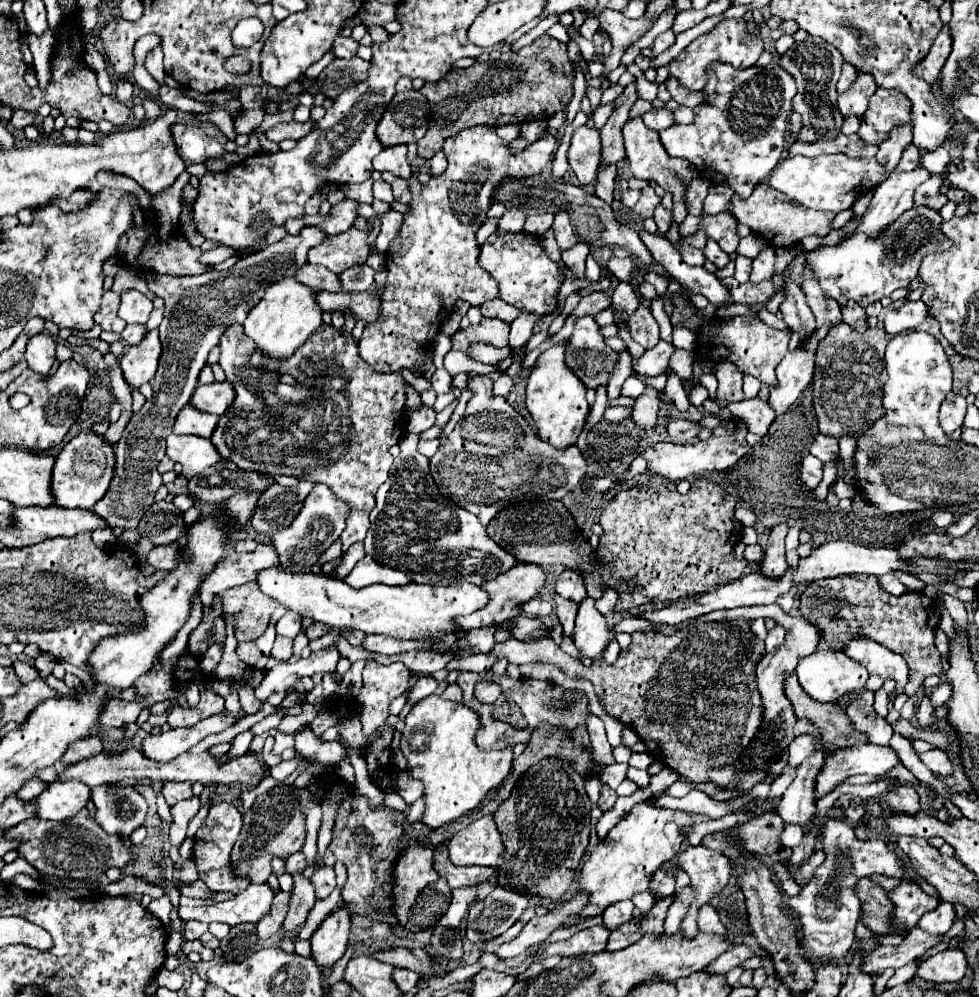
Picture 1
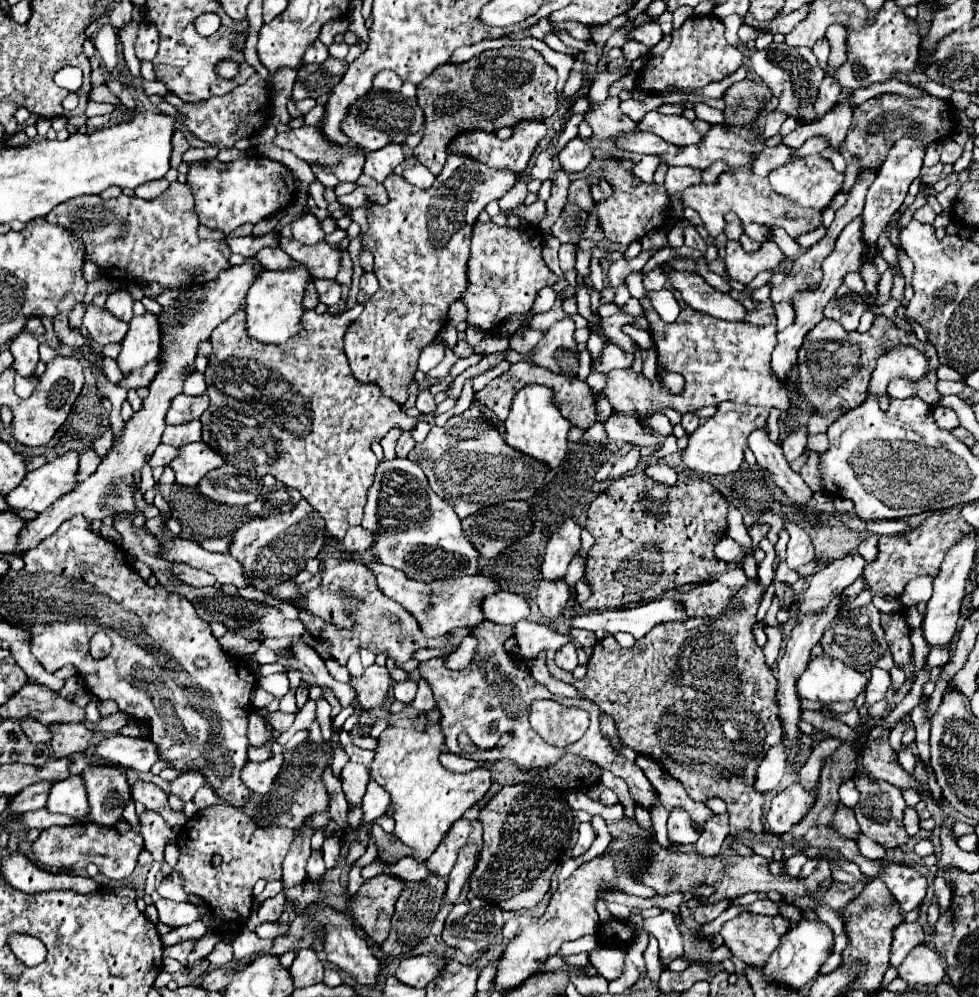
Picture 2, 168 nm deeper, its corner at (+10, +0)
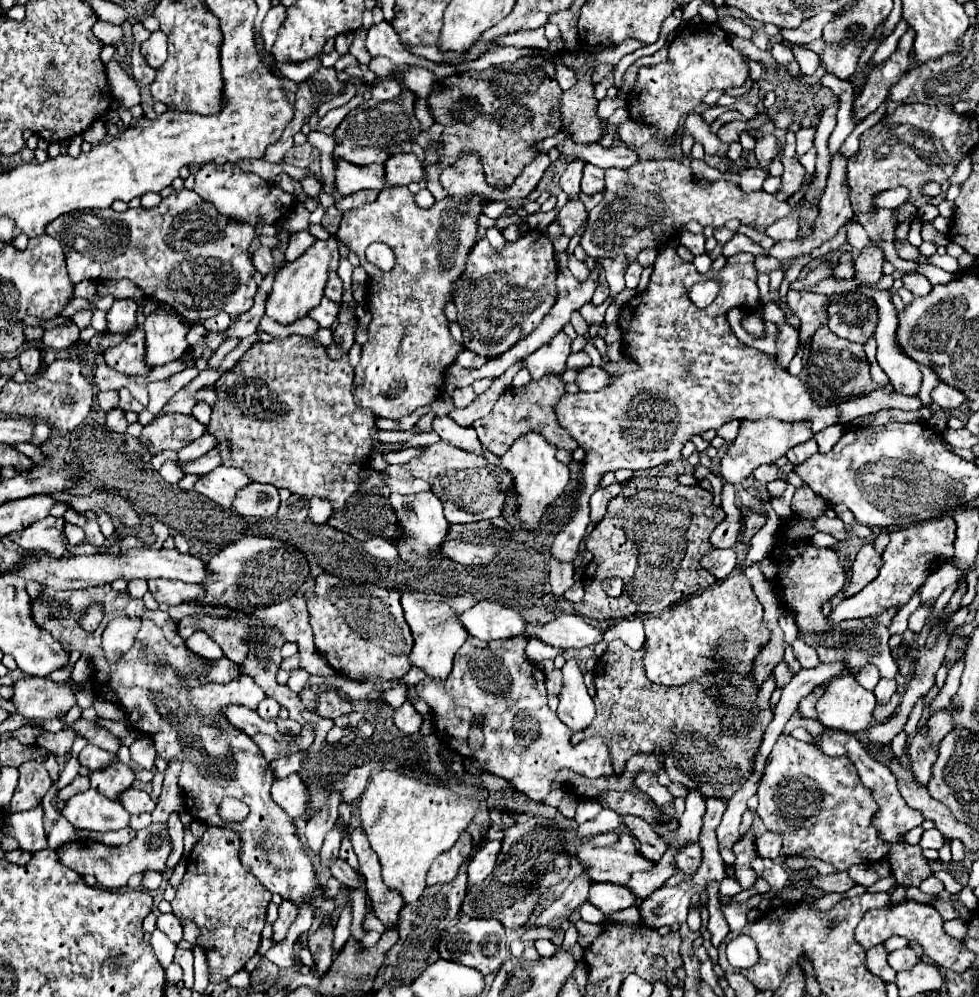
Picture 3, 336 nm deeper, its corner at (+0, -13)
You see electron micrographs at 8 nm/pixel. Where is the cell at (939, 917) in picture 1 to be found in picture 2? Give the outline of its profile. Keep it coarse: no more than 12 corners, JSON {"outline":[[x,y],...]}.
{"outline":[[902,922],[894,930],[890,966],[898,968],[908,952],[924,942],[918,922]]}

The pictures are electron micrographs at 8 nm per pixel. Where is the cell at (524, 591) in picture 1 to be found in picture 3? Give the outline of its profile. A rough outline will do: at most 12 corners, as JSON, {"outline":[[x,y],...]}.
{"outline":[[404,593],[410,665],[446,681],[468,633],[444,595]]}

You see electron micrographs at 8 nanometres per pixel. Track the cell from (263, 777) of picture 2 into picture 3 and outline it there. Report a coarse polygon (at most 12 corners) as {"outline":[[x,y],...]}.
{"outline":[[298,773],[276,779],[272,799],[300,817],[310,801]]}

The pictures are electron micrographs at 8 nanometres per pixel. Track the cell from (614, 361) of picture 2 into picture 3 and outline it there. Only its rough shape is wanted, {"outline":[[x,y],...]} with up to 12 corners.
{"outline":[[584,367],[576,377],[580,391],[598,391],[610,377],[600,367]]}

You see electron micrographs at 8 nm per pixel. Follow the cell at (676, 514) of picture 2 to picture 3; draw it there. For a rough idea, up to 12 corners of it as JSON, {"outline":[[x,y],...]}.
{"outline":[[632,477],[586,537],[594,621],[660,613],[700,567],[722,507]]}

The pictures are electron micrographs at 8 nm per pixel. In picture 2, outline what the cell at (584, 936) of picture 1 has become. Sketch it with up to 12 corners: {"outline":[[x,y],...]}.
{"outline":[[596,946],[590,964],[606,980],[622,974],[624,958],[617,946]]}

